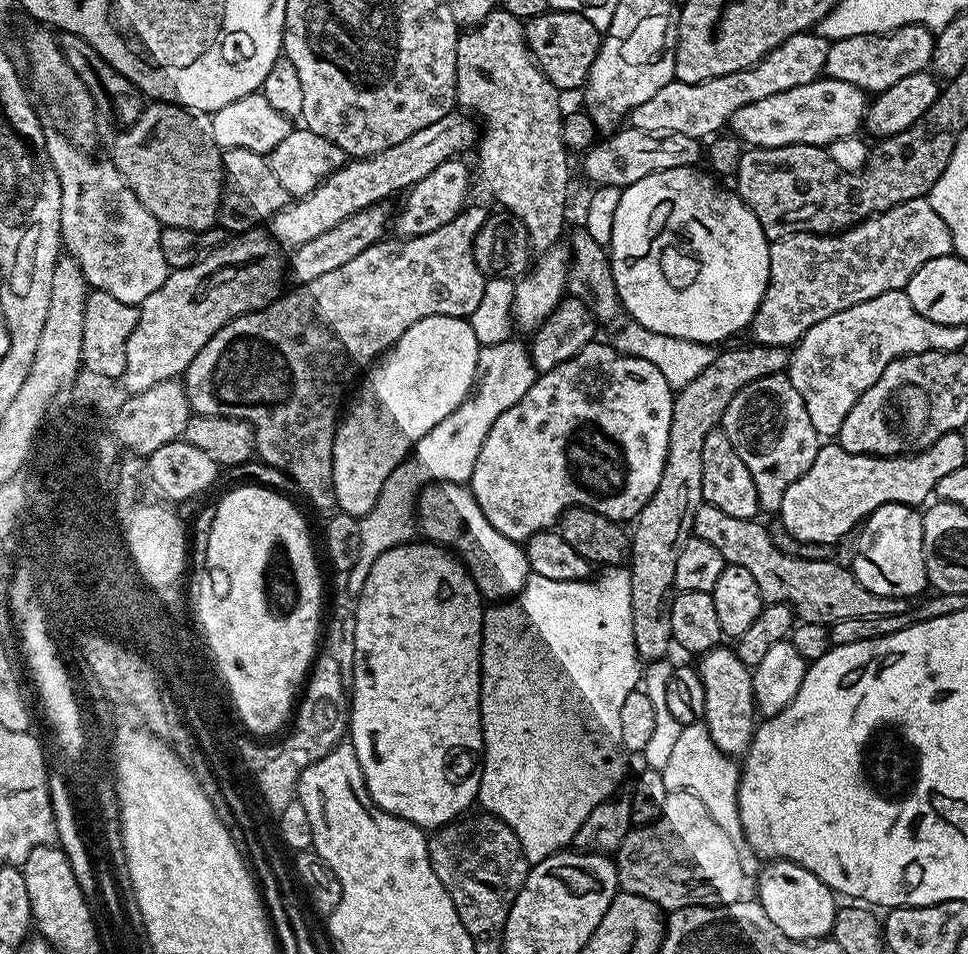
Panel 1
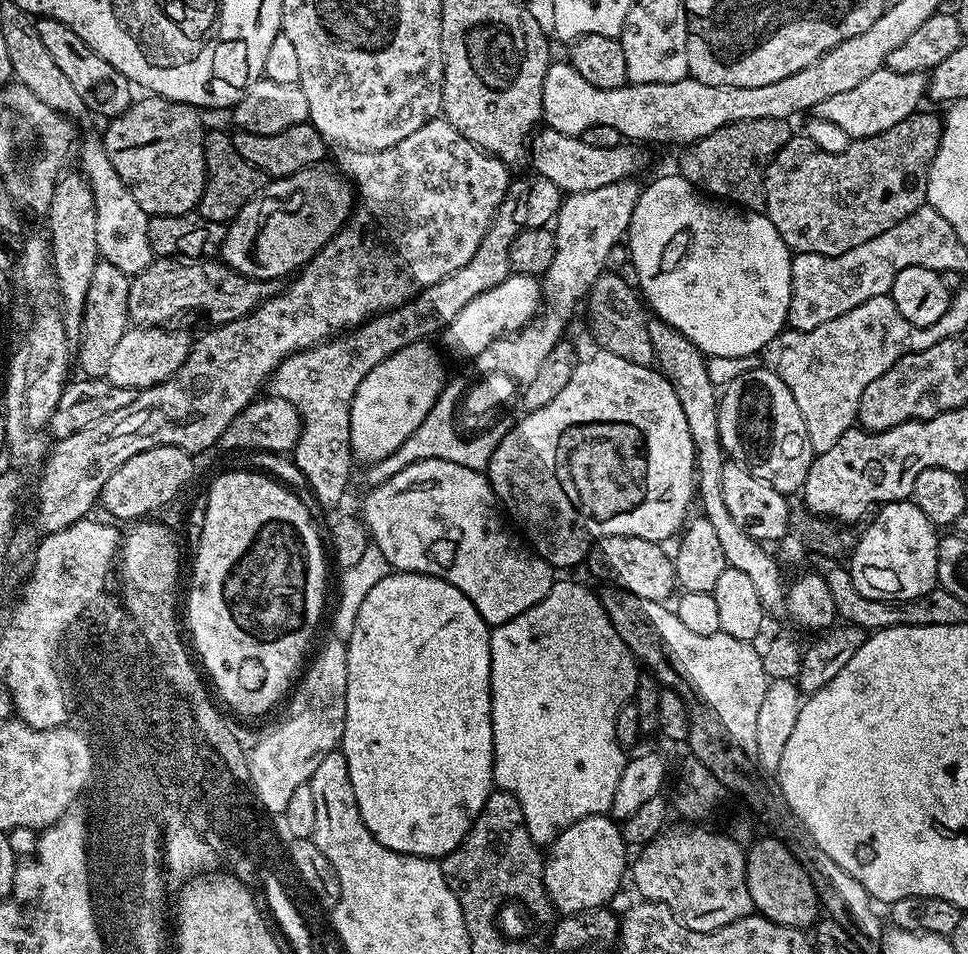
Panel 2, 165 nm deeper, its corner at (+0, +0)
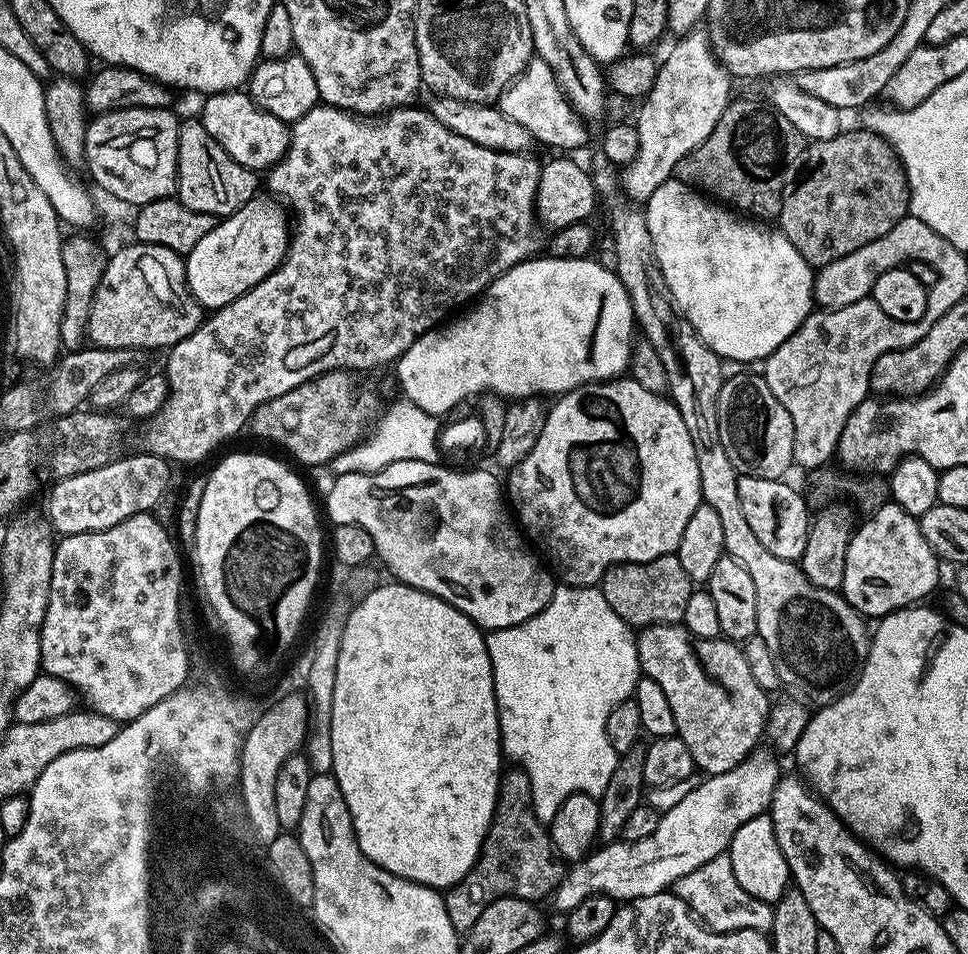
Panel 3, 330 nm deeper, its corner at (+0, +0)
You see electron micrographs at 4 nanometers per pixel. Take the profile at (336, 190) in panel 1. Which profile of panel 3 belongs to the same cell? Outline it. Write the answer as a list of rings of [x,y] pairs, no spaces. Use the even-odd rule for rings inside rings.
[[[267,199],[251,200],[234,215],[223,217],[214,230],[186,254],[184,269],[188,289],[204,309],[215,310],[234,302],[258,286],[258,282],[266,279],[284,261],[290,239],[290,216],[285,205]]]

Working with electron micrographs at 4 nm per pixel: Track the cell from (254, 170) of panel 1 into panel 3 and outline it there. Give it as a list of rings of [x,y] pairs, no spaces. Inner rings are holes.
[[[199,119],[184,120],[178,134],[178,162],[176,163],[176,191],[175,195],[190,210],[198,210],[202,214],[210,214],[217,218],[232,216],[242,206],[257,199],[257,173],[246,166],[234,162],[214,138],[204,128]]]

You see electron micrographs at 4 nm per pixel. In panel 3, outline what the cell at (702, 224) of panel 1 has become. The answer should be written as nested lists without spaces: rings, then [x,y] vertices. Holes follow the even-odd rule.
[[[675,178],[662,182],[650,194],[642,211],[646,226],[650,228],[656,261],[662,270],[662,278],[666,278],[676,309],[717,356],[767,360],[769,354],[778,350],[778,346],[782,346],[782,342],[786,342],[786,338],[790,338],[814,310],[813,265],[808,264],[784,233],[775,227],[745,218]]]

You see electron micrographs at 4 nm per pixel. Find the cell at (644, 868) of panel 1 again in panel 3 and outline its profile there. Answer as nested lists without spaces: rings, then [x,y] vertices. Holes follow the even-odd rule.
[[[726,854],[718,858],[710,858],[710,862],[698,866],[698,870],[690,870],[690,874],[678,878],[678,882],[674,885],[674,891],[678,898],[682,898],[682,902],[686,902],[686,906],[696,915],[697,920],[705,928],[711,928],[714,932],[758,930],[768,934],[772,931],[773,905],[746,894],[746,890],[742,890],[742,886],[738,886],[738,878],[734,878],[734,866],[730,866],[730,858]]]

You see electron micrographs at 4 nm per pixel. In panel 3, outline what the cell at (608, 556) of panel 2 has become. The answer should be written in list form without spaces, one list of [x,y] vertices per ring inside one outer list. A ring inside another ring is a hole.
[[[675,554],[659,556],[650,562],[616,564],[606,570],[598,585],[600,592],[610,602],[614,614],[633,629],[639,630],[650,624],[679,624],[686,614],[686,601],[694,591],[692,580],[678,562]]]

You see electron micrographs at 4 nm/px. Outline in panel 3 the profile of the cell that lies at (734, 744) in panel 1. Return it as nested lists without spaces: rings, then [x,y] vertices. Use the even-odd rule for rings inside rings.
[[[683,623],[650,624],[639,629],[636,649],[641,673],[662,686],[674,710],[676,735],[686,742],[701,773],[726,774],[759,745],[766,732],[770,700],[754,682],[739,643],[723,638],[698,640]]]

